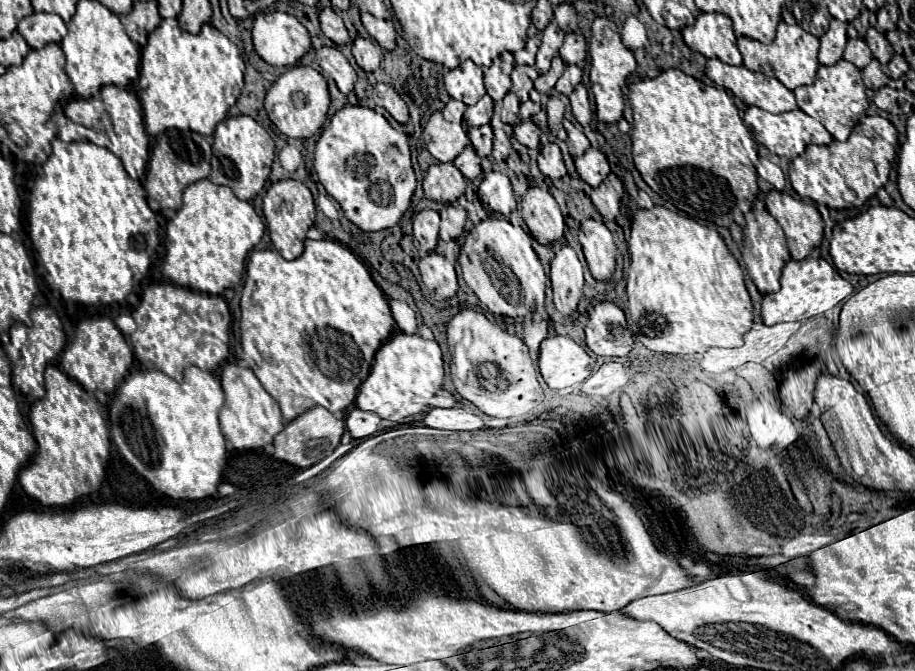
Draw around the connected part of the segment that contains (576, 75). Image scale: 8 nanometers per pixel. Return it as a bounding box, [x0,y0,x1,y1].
[563,65,583,87]

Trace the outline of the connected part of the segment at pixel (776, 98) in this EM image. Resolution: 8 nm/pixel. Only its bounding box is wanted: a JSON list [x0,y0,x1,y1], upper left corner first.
[707,59,797,113]

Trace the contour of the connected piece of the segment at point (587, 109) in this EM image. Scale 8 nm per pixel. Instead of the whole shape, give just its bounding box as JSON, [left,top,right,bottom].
[569,83,593,125]

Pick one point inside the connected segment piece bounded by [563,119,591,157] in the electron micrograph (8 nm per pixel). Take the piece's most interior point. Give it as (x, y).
(578, 143)

